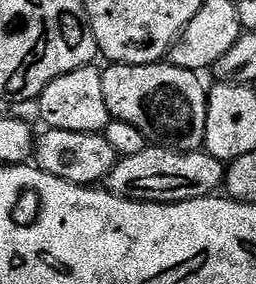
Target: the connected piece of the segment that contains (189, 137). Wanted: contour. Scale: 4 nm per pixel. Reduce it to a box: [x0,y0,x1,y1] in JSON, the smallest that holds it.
[101,61,209,154]

